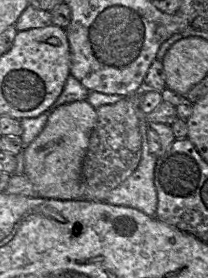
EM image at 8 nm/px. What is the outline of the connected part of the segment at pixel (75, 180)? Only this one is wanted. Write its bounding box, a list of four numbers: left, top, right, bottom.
[24,100,96,200]

